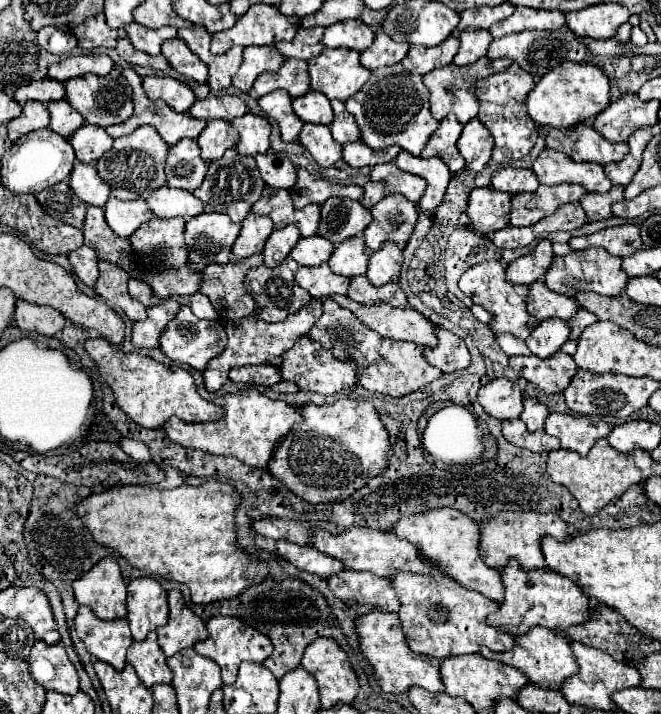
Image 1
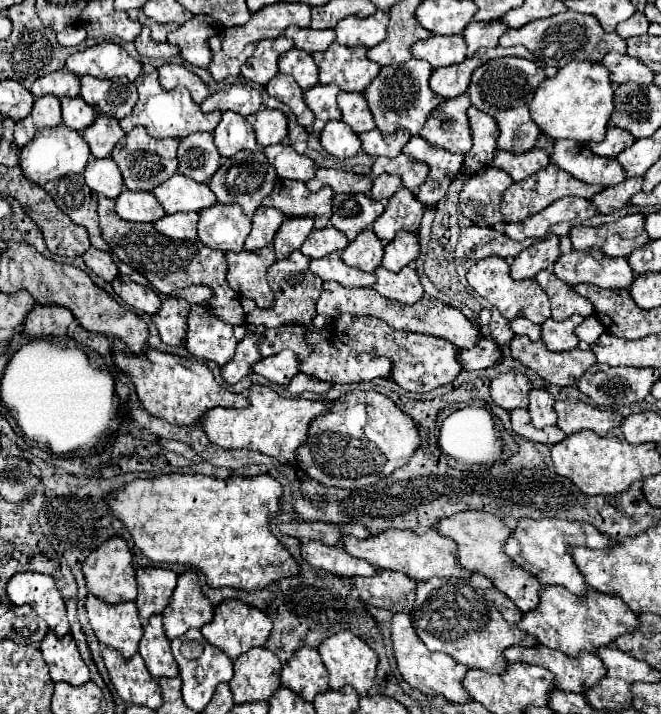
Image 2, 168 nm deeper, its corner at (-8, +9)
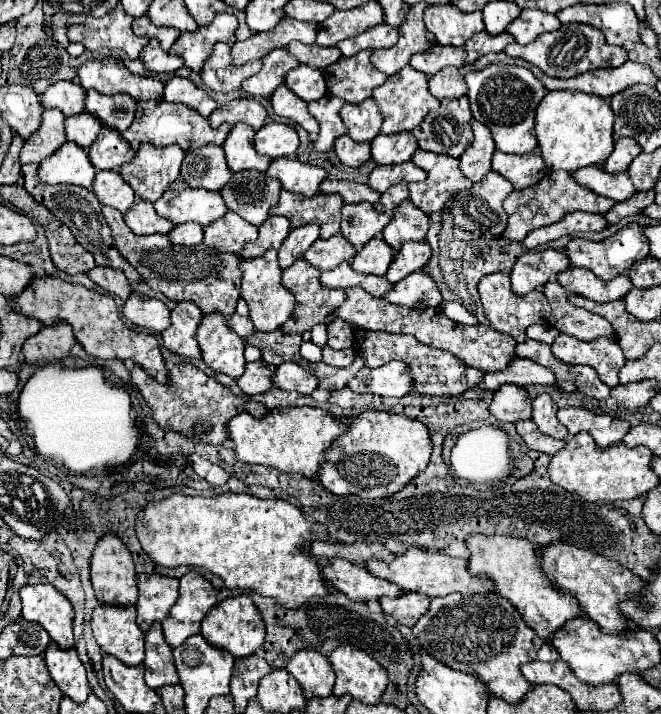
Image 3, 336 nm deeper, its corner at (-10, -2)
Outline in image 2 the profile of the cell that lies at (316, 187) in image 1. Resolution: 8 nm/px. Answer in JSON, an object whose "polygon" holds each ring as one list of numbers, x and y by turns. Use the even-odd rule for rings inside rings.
{"polygon":[[319,167,315,177,307,183,307,187,311,191,319,191,325,185,329,185,335,193,369,193,373,187,373,181,369,175,357,175,357,173]]}

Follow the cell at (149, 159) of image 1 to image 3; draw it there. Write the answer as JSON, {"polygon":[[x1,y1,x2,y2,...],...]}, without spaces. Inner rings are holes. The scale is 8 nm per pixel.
{"polygon":[[149,144,139,146,135,158,119,168,123,180,133,188,135,196,155,202,179,176,185,152,179,146,155,148]]}

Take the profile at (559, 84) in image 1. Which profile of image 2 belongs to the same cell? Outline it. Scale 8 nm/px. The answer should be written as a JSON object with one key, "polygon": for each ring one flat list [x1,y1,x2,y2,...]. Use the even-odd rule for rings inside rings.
{"polygon":[[573,61,557,71,555,77,545,79,533,101,531,115,539,125,541,133,549,135,553,141,573,139,581,143,601,141,605,137,609,117,613,113,613,87,609,81,609,73,601,63,593,61]]}

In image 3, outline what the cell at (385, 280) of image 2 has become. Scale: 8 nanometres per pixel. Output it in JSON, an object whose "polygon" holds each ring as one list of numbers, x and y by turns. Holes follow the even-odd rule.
{"polygon":[[415,272,415,274,405,276,401,282,393,284,393,288,383,296,383,300,391,304,417,308,417,310,435,308,443,302,437,290,437,284,425,272]]}

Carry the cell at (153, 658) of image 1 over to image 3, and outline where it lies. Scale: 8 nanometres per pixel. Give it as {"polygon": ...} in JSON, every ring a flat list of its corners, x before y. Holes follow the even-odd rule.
{"polygon":[[155,622,145,636,145,662,143,664,145,664,145,682,153,690,179,682,179,676,173,664,171,646,165,642,159,622]]}

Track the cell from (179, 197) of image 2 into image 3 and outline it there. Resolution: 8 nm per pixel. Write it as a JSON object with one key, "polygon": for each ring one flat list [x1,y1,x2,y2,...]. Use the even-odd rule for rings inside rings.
{"polygon":[[177,178,155,202,155,210,173,224,197,222,207,226,209,222,221,218,227,212,227,206,223,204,219,192,207,192,201,188,193,190,183,178]]}

